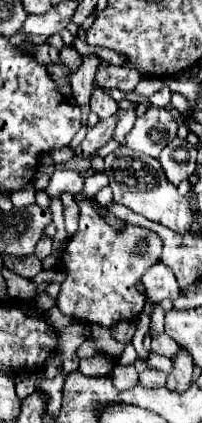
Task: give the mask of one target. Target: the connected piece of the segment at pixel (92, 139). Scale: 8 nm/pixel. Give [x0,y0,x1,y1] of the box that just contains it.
[76,113,118,157]

